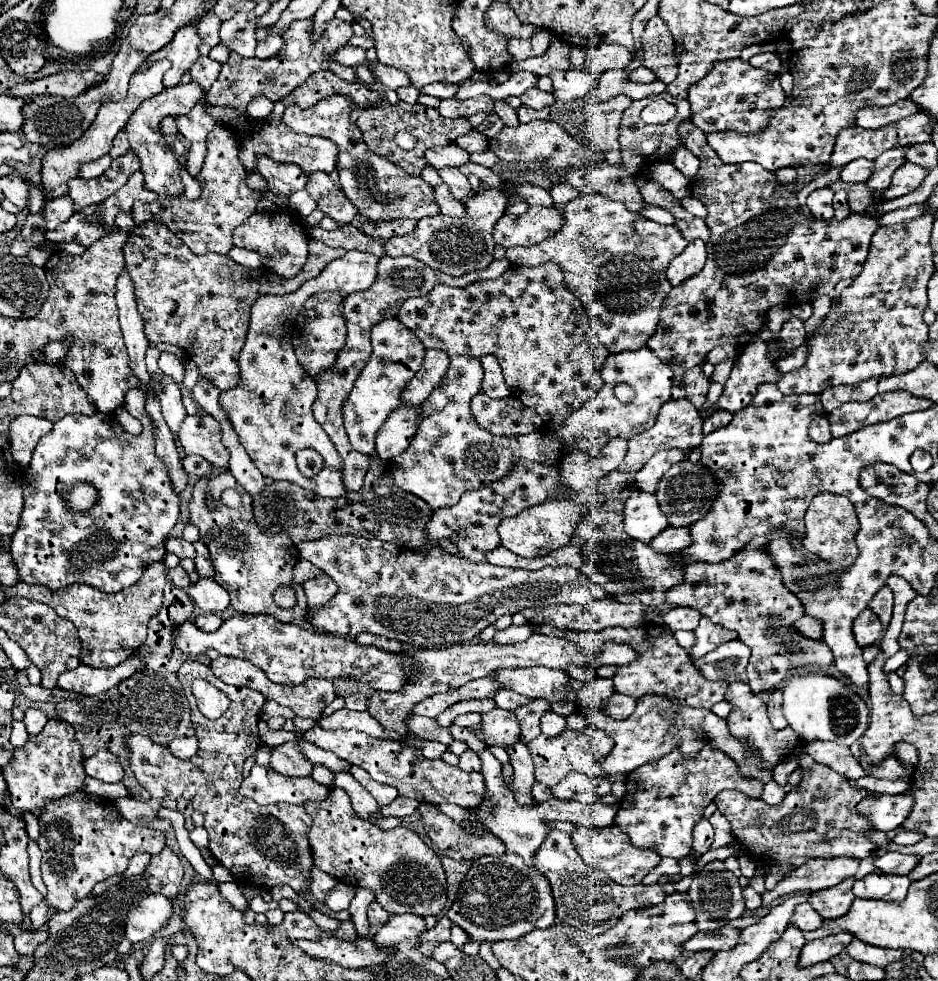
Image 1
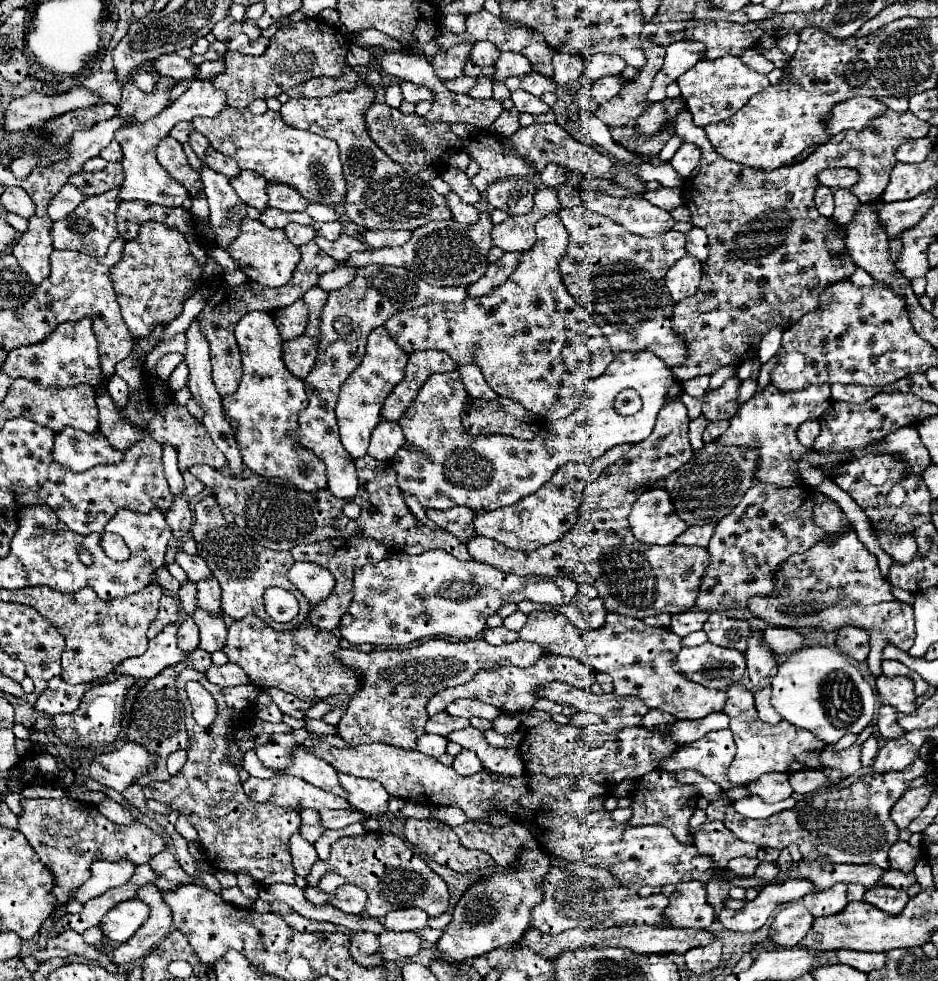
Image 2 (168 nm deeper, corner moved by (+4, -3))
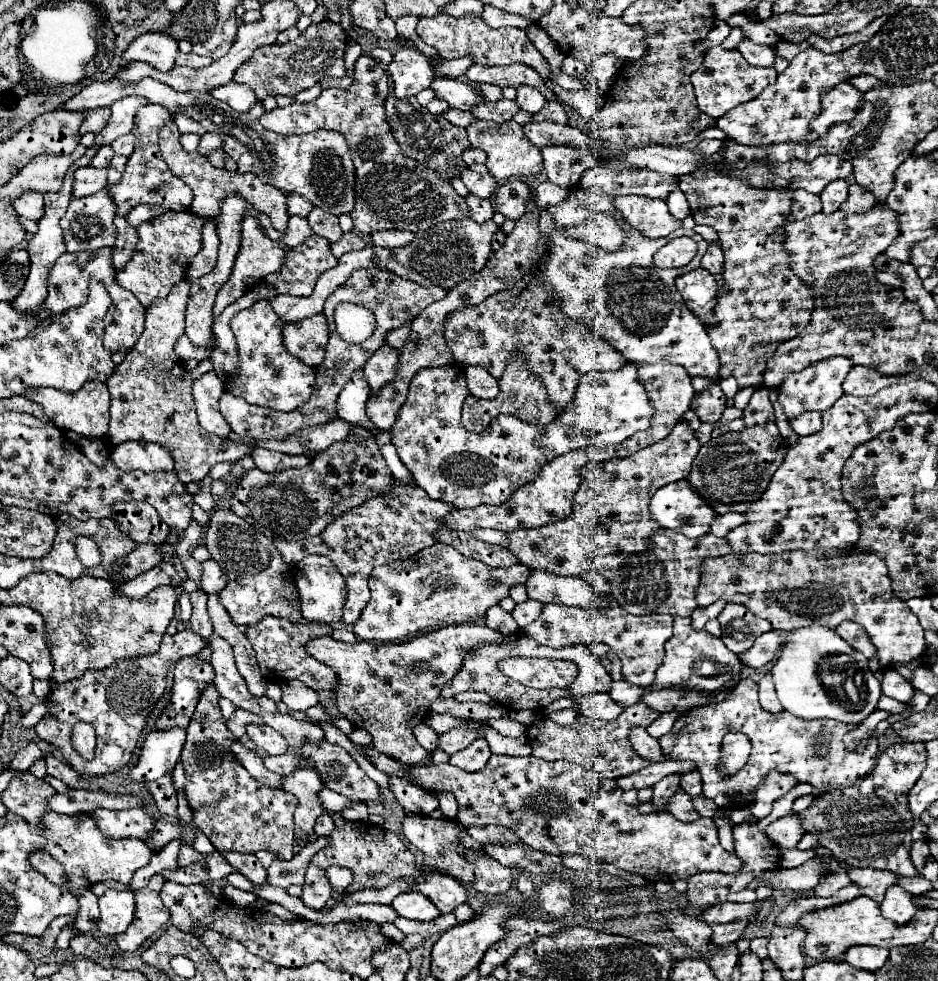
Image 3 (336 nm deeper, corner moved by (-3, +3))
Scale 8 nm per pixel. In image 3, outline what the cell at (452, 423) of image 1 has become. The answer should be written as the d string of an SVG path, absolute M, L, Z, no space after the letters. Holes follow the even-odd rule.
M624 364L620 370L614 372L588 372L580 378L580 384L576 388L574 400L570 406L550 422L548 426L534 426L528 422L518 420L516 416L498 414L488 428L482 432L468 432L460 422L462 404L468 396L464 372L456 366L440 366L440 368L422 368L416 378L408 386L408 398L402 404L402 408L396 414L396 422L390 430L392 444L396 446L400 460L408 466L412 478L416 484L432 498L440 500L444 504L450 504L454 508L470 508L480 504L502 504L510 498L514 490L520 486L532 482L538 478L544 464L548 464L552 458L578 450L584 446L596 446L596 448L608 448L618 446L626 438L630 438L638 430L646 430L652 420L652 404L648 400L646 390L636 380L638 364Z

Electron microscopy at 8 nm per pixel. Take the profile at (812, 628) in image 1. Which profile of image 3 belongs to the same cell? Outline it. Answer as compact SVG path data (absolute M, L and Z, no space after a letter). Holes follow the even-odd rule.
M770 630L766 634L762 634L758 640L754 640L754 644L744 652L744 654L738 654L740 662L748 668L762 668L766 664L770 664L772 660L776 660L776 656L780 654L782 650L782 636L778 630Z

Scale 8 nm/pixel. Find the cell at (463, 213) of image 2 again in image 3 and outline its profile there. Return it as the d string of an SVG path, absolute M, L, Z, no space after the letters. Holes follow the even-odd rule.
M470 194L470 196L466 198L466 202L468 202L470 210L472 210L472 220L478 222L478 224L488 222L488 220L494 216L494 212L496 212L490 200L482 200L482 198L476 198L476 196Z

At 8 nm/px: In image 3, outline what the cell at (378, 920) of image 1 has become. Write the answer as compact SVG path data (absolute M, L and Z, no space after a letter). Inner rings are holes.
M310 864L306 870L306 880L302 884L300 900L304 902L304 906L310 906L312 910L320 910L330 896L332 896L332 888L328 884L324 870Z

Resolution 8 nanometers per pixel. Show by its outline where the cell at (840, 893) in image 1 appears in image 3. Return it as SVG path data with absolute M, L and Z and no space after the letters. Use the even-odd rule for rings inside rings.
M838 872L838 874L826 874L826 878L822 878L822 882L814 888L816 896L832 896L836 894L840 888L848 886L850 878L846 872Z

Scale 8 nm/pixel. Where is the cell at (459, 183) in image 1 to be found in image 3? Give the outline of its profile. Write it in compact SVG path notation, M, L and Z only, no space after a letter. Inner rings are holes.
M464 170L460 178L466 184L466 188L470 190L470 194L474 194L478 198L490 198L494 194L494 190L498 188L498 182L490 174L478 174L472 170Z

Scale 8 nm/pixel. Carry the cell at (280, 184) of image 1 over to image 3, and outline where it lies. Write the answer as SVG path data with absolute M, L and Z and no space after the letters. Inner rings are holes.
M298 194L288 196L288 214L290 216L306 218L310 214L310 210L312 210L312 204L308 200L304 200L302 196L298 196Z

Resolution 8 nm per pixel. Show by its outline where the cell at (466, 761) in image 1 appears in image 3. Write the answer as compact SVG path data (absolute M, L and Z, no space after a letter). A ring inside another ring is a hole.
M476 739L464 750L450 756L450 764L454 764L460 770L466 772L478 772L486 764L486 760L492 756L489 745L485 739Z

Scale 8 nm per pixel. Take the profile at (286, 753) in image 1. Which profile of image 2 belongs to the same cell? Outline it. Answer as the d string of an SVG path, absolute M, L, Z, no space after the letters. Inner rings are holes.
M261 734L255 738L255 752L259 760L271 768L283 772L291 764L291 752L295 752L297 742L291 734Z

